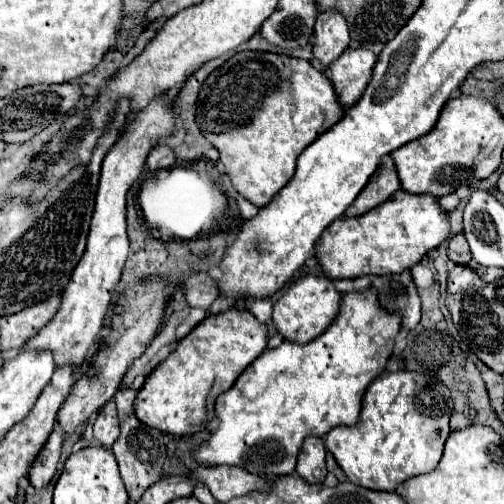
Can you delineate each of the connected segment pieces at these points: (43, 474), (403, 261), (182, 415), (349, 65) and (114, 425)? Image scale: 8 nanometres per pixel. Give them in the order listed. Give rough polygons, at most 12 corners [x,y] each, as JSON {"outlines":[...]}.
{"outlines":[[[54,424],[30,468],[30,484],[44,488],[56,474],[62,428]],[[398,190],[316,242],[332,280],[400,274],[446,240],[434,196]],[[248,310],[204,318],[138,390],[138,420],[192,436],[214,386],[266,350]],[[348,48],[328,66],[344,110],[362,96],[374,52]],[[114,400],[102,406],[94,422],[94,438],[112,448],[118,438]]]}

